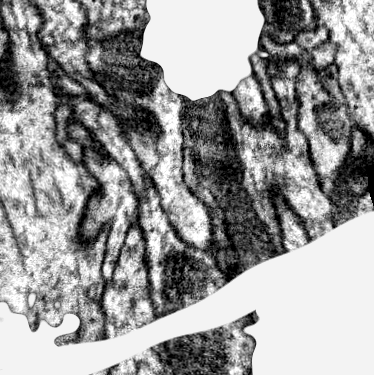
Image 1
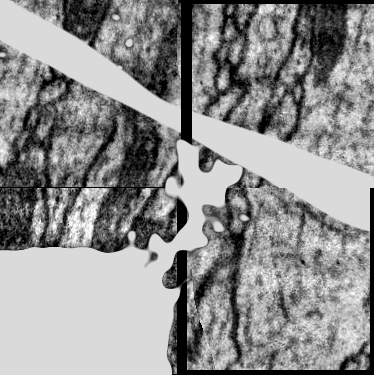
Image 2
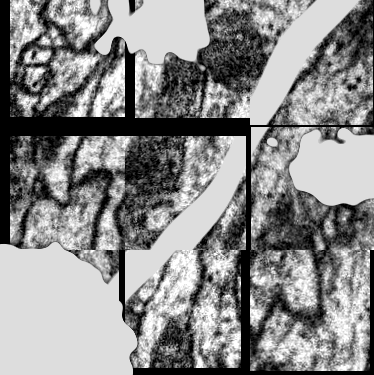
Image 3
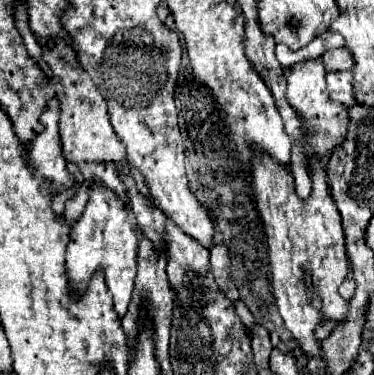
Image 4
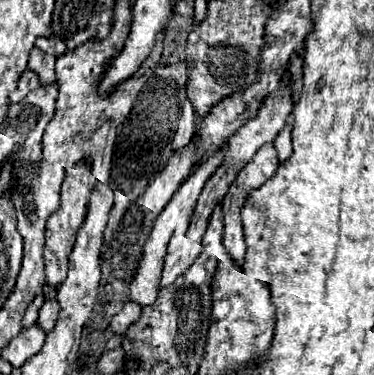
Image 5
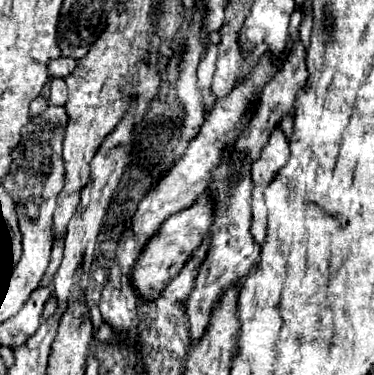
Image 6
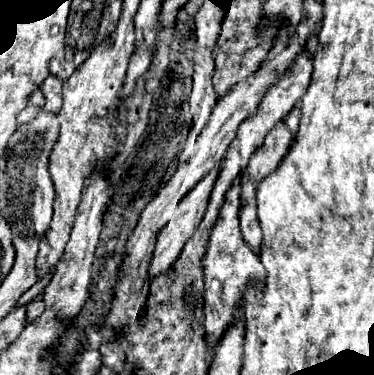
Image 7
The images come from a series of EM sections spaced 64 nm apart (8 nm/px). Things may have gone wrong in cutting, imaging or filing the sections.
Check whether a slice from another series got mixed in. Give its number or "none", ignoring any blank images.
none

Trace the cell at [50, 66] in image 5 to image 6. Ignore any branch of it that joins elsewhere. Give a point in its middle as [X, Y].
[58, 97]

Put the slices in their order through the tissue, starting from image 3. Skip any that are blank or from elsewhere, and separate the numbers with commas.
3, 4, 1, 5, 7, 6, 2

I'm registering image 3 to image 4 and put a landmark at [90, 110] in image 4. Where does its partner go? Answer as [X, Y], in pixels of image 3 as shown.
[293, 111]

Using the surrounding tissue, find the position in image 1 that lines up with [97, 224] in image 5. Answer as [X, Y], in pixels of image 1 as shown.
[275, 197]

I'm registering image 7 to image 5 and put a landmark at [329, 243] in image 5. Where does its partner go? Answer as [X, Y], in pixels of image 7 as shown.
[339, 243]

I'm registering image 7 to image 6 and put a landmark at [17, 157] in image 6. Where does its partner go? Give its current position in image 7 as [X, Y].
[4, 177]

